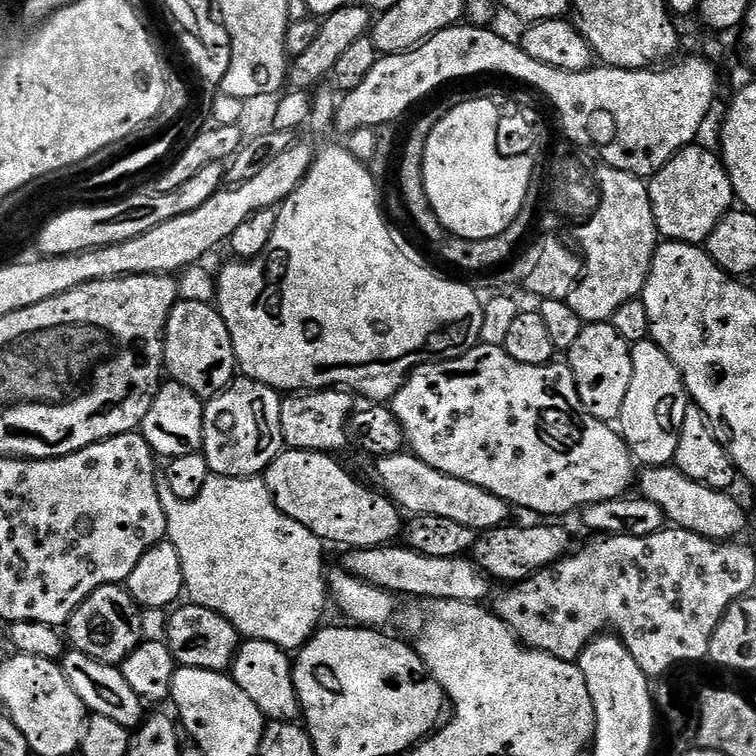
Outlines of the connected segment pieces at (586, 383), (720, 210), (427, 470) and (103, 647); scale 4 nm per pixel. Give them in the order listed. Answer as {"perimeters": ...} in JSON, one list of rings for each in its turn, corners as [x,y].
{"perimeters":[[[[610,322],[585,324],[582,334],[578,334],[574,346],[566,354],[566,363],[576,379],[576,389],[578,398],[582,398],[582,406],[586,406],[586,410],[594,414],[594,418],[609,422],[619,421],[622,414],[622,402],[626,402],[626,394],[630,391],[630,378],[634,374],[632,345],[626,342],[626,338],[622,338],[622,334],[618,334],[618,330],[614,330]]],[[[689,146],[674,156],[648,184],[657,233],[665,241],[703,245],[727,212],[733,211],[734,193],[723,159],[715,151]]],[[[411,451],[381,456],[375,464],[381,484],[379,487],[405,513],[430,518],[450,518],[450,522],[458,522],[477,534],[489,532],[492,528],[502,528],[509,523],[510,505],[502,498],[482,490],[482,486],[462,482],[462,478],[454,478],[450,474],[442,474],[442,470],[434,470],[434,466],[426,466],[426,462],[413,456]]],[[[107,584],[94,590],[94,594],[90,594],[90,598],[86,598],[78,610],[74,610],[66,625],[66,636],[75,651],[86,654],[91,660],[119,666],[145,641],[142,609],[128,593],[127,587]]]]}

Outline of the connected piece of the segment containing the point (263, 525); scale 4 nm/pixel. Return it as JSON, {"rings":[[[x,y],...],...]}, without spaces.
{"rings":[[[212,474],[192,500],[178,498],[178,494],[170,490],[167,475],[157,475],[156,485],[158,502],[162,502],[168,523],[166,540],[178,550],[187,599],[222,614],[241,637],[270,642],[289,654],[303,648],[321,627],[324,603],[330,600],[324,568],[324,541],[306,530],[302,522],[294,522],[294,518],[278,510],[263,479]]]}

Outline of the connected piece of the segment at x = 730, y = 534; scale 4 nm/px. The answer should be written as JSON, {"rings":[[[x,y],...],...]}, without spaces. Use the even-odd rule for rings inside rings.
{"rings":[[[675,466],[645,467],[638,476],[638,492],[650,502],[658,502],[665,517],[675,527],[696,532],[707,540],[724,542],[729,538],[739,537],[736,535],[748,524],[743,506],[732,497],[731,491],[719,492],[710,486],[702,486],[686,478],[686,474],[682,474]]]}

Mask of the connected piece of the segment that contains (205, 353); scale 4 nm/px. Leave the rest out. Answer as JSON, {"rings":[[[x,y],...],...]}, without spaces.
{"rings":[[[180,300],[172,307],[164,327],[164,367],[175,383],[201,398],[225,392],[237,379],[238,365],[230,330],[212,304]]]}

